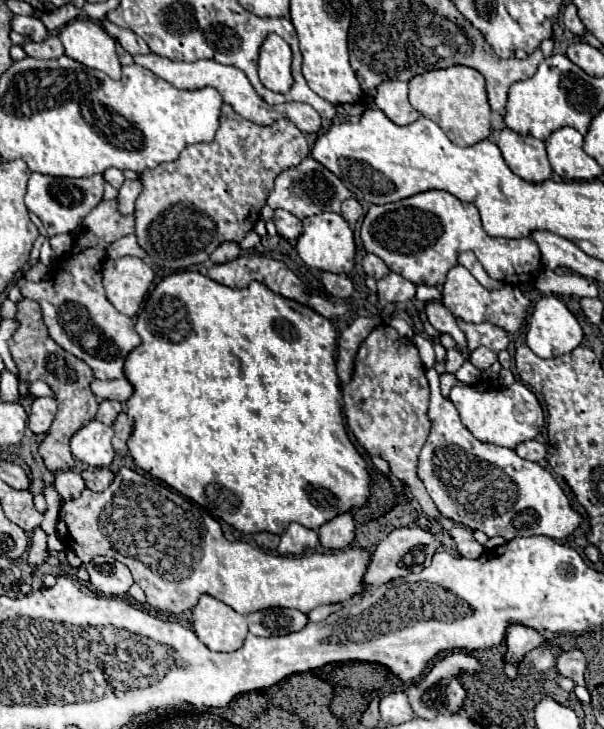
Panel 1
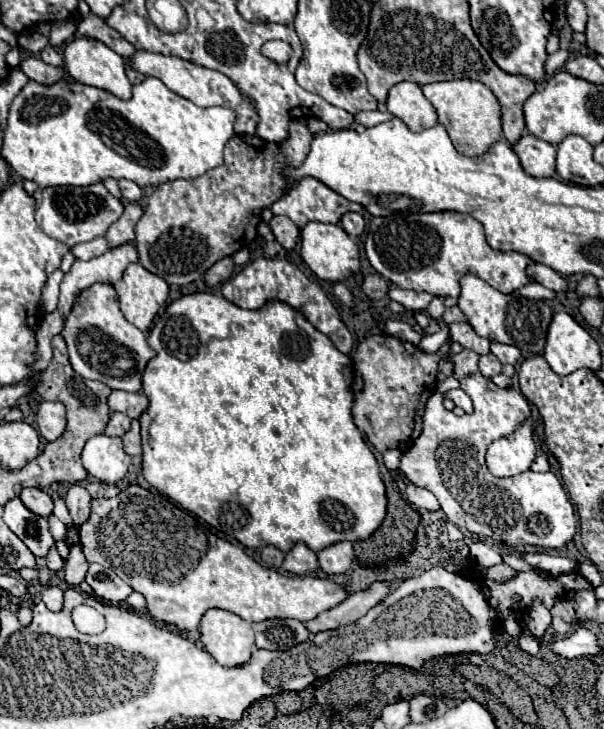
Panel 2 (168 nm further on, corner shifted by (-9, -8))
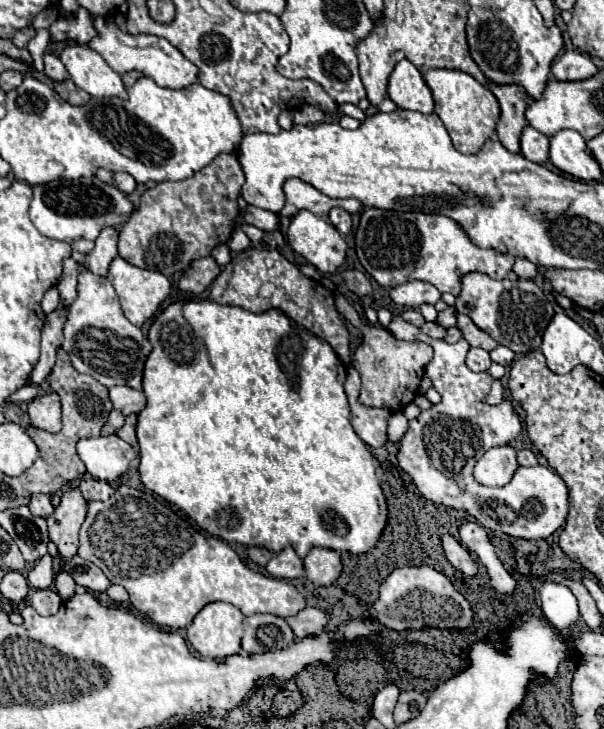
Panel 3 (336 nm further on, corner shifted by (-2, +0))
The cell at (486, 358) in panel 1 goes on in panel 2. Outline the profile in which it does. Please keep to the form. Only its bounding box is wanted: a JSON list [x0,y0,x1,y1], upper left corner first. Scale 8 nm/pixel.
[479,354,501,378]

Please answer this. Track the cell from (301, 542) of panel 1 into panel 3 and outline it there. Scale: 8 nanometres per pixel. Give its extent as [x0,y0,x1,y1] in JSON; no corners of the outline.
[266,548,304,580]

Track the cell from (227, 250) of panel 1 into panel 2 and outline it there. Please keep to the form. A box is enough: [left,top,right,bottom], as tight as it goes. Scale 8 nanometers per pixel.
[205,256,235,286]

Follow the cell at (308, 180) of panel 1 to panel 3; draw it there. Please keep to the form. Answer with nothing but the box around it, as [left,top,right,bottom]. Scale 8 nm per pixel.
[280,178,362,218]

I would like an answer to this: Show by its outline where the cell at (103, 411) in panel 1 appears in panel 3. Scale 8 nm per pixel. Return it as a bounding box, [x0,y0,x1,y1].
[100,410,124,436]

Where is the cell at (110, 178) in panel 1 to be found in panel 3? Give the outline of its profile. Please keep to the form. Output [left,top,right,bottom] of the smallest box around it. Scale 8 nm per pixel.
[114,172,136,194]

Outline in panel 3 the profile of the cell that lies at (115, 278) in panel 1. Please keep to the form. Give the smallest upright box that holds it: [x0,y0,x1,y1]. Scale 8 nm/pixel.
[108,258,170,326]

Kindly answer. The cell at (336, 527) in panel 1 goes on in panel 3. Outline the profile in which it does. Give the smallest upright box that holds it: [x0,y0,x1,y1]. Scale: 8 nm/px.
[304,548,342,586]

